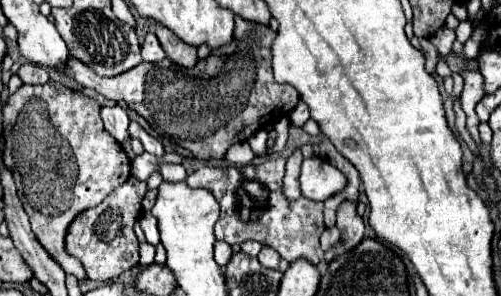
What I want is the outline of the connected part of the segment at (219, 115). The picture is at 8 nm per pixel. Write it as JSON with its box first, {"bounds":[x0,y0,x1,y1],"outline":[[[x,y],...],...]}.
{"bounds":[67,18,299,160],"outline":[[[235,18],[235,36],[233,42],[213,50],[213,54],[199,62],[195,68],[185,70],[185,68],[175,68],[175,64],[171,64],[171,60],[163,60],[163,62],[141,62],[139,66],[135,66],[133,70],[127,70],[125,74],[113,76],[113,78],[101,78],[97,74],[93,74],[93,70],[89,70],[89,66],[85,66],[83,62],[79,62],[77,58],[69,58],[67,60],[67,74],[83,88],[91,88],[97,90],[99,94],[103,94],[109,100],[123,100],[127,104],[127,108],[135,110],[137,114],[141,114],[157,134],[175,140],[175,144],[191,150],[195,154],[197,160],[221,160],[225,156],[225,152],[229,150],[229,146],[241,136],[241,142],[245,142],[249,136],[253,136],[259,128],[263,128],[263,124],[271,124],[275,122],[279,116],[289,114],[289,110],[293,110],[299,102],[299,94],[293,86],[289,84],[277,84],[273,78],[273,70],[271,70],[271,44],[275,40],[275,32],[269,30],[267,26],[259,26],[253,22],[247,22],[243,18]]]}

